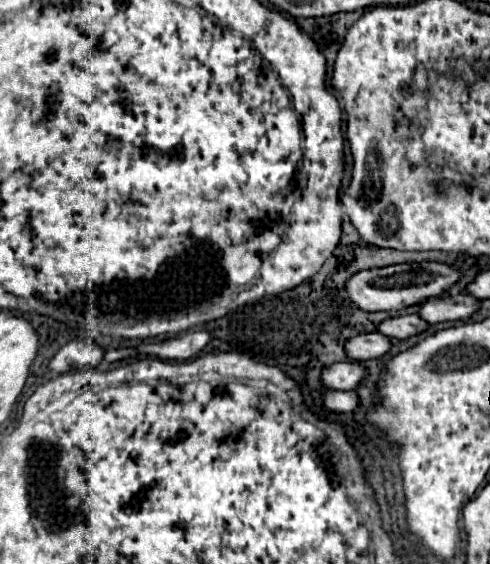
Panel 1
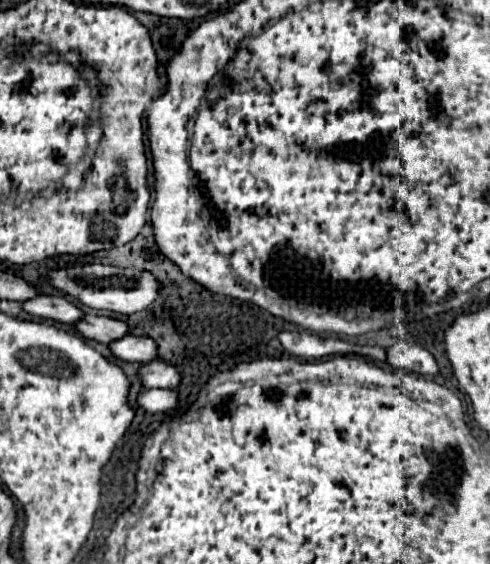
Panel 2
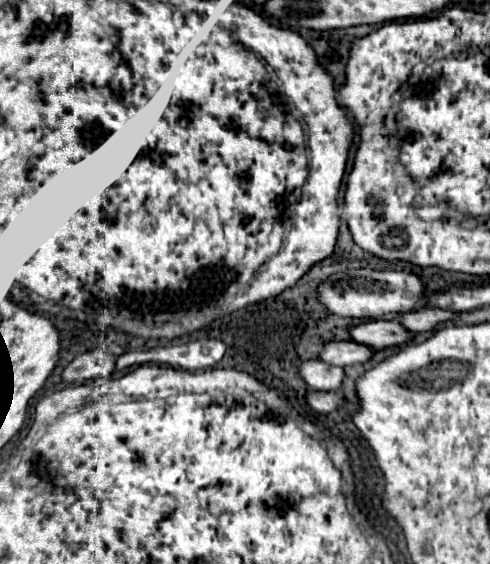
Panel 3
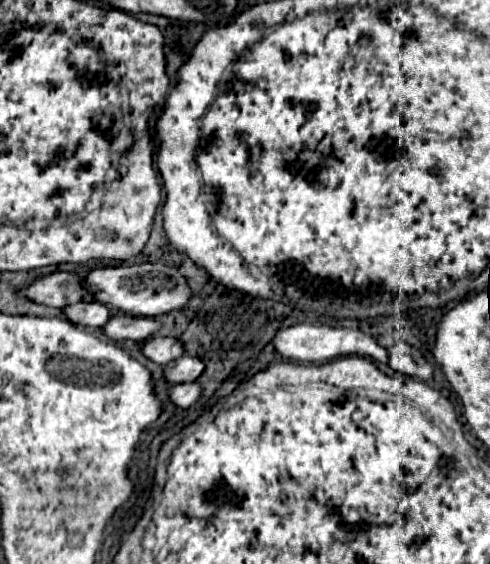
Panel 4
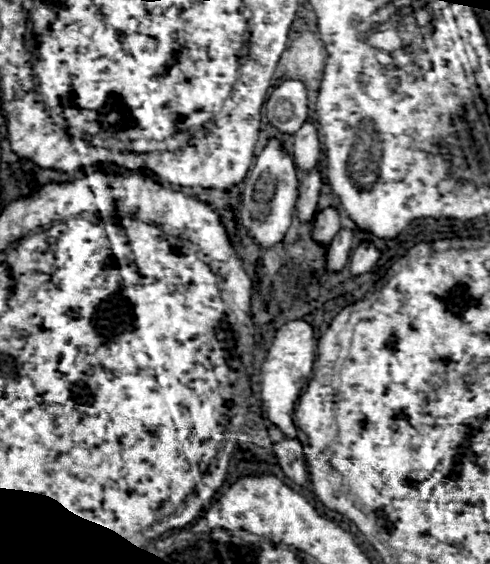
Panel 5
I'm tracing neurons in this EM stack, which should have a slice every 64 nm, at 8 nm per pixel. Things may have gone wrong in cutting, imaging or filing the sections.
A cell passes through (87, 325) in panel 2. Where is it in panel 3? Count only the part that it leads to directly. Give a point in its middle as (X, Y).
(378, 334)

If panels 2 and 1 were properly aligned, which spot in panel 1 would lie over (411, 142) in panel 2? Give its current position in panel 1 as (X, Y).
(78, 142)

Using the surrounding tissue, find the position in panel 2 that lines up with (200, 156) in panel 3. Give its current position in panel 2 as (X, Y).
(296, 151)

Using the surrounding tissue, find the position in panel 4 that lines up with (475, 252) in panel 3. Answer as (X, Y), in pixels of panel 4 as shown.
(23, 246)

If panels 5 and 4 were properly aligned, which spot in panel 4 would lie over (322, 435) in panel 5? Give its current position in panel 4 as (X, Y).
(379, 388)

